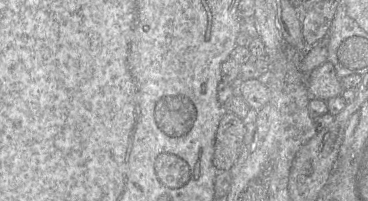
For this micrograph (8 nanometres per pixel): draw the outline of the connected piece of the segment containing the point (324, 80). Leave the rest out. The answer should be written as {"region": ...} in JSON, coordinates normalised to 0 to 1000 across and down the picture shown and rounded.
{"region":[[[886,303],[834,373],[837,458],[845,488],[889,502],[927,473],[927,393],[916,378],[908,328]]]}

